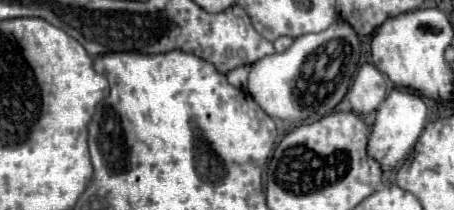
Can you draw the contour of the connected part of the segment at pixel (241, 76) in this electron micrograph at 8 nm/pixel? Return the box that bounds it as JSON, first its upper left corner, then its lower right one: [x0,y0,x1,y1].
[226,66,250,90]

